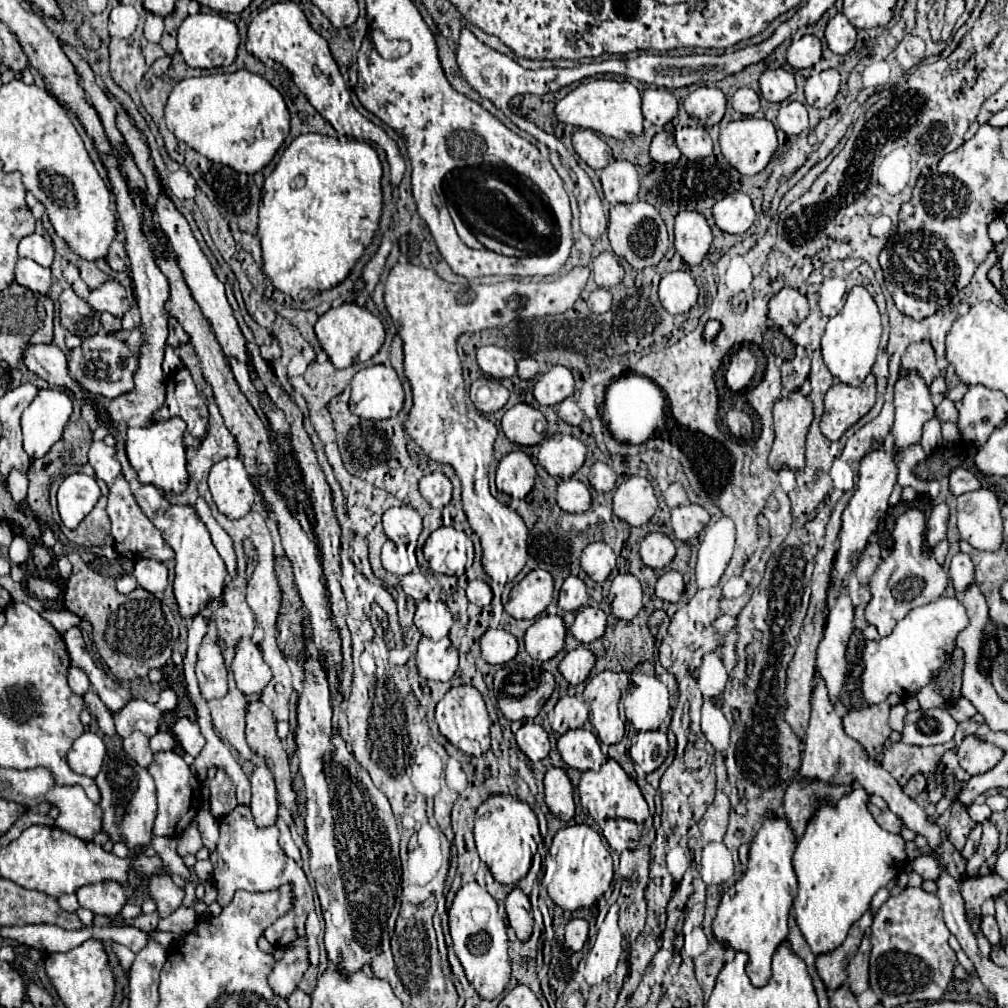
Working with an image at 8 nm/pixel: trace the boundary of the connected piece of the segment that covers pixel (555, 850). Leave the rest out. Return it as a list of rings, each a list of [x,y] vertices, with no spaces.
[[[576,824],[556,832],[548,856],[544,858],[542,884],[546,886],[554,904],[570,912],[588,908],[600,900],[612,884],[612,856],[602,844],[600,834],[586,824]]]

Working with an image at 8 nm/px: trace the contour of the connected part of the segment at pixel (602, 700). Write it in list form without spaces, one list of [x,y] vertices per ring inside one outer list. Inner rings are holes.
[[[600,672],[584,688],[584,700],[590,706],[590,722],[602,744],[610,746],[622,740],[624,722],[618,714],[618,702],[628,688],[626,672]]]

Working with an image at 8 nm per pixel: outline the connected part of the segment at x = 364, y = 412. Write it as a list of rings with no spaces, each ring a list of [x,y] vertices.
[[[392,366],[362,368],[350,382],[350,410],[370,420],[396,418],[404,404],[404,390]]]

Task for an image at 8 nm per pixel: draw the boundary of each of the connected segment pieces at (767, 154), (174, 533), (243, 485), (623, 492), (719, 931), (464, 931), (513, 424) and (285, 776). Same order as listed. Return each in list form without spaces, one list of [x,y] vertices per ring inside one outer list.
[[[742,118],[720,132],[724,158],[744,176],[762,172],[778,148],[776,128],[766,118]]]
[[[84,396],[82,398],[84,402],[92,402],[92,406],[98,410],[98,416],[102,418],[102,424],[110,430],[110,434],[116,438],[116,454],[114,458],[122,464],[122,474],[124,478],[128,480],[130,488],[132,488],[132,494],[136,496],[136,502],[138,506],[150,516],[150,520],[154,522],[154,526],[162,532],[164,540],[170,544],[170,548],[174,550],[176,554],[176,578],[174,578],[174,596],[176,596],[176,602],[178,602],[178,612],[184,620],[188,618],[194,618],[202,608],[206,608],[210,602],[214,600],[222,600],[222,590],[226,586],[226,566],[224,566],[224,560],[220,558],[220,554],[216,552],[212,540],[210,540],[210,534],[208,534],[208,528],[204,526],[204,522],[196,516],[194,508],[192,506],[174,506],[170,504],[160,490],[156,490],[154,494],[154,502],[144,502],[144,498],[152,498],[152,492],[150,494],[142,494],[142,488],[140,482],[136,480],[138,476],[134,476],[134,468],[130,468],[130,462],[126,458],[126,450],[124,450],[124,438],[122,434],[118,432],[118,428],[114,426],[114,422],[106,416],[106,408],[102,406],[102,402],[98,398],[88,398]]]
[[[224,458],[216,462],[208,478],[214,504],[226,518],[242,518],[250,512],[256,492],[240,458]]]
[[[630,476],[614,490],[614,514],[630,526],[646,524],[654,516],[656,506],[654,488],[646,478]]]
[[[766,816],[748,852],[746,874],[724,892],[718,916],[714,920],[714,936],[734,950],[748,952],[750,962],[746,972],[754,986],[764,986],[770,978],[770,960],[776,946],[786,940],[788,914],[796,896],[796,874],[792,868],[792,854],[796,848],[794,830],[786,816]]]
[[[468,882],[458,890],[448,910],[448,924],[450,924],[454,952],[462,962],[464,974],[472,984],[472,988],[484,1000],[498,998],[510,982],[510,958],[508,958],[506,924],[498,916],[496,900],[476,882]]]
[[[516,404],[502,416],[502,432],[514,444],[534,446],[546,436],[546,418],[528,404]]]
[[[262,700],[246,704],[246,742],[266,760],[276,780],[278,800],[286,806],[286,810],[296,812],[296,792],[292,788],[288,756],[282,748],[282,740],[276,736],[276,720]]]

